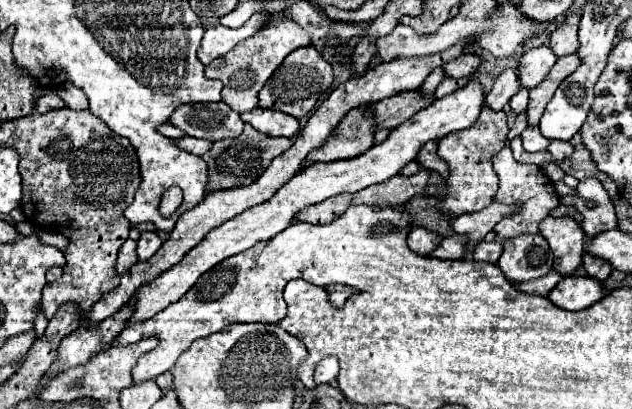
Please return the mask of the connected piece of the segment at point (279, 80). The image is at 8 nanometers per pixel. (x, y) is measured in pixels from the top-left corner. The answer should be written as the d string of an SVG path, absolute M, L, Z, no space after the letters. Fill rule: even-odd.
M315 46L297 48L283 60L283 64L265 82L263 90L259 92L259 106L273 108L273 110L291 114L295 118L303 118L315 108L317 100L321 98L323 92L329 90L331 82L333 82L333 70L329 60L325 60Z

